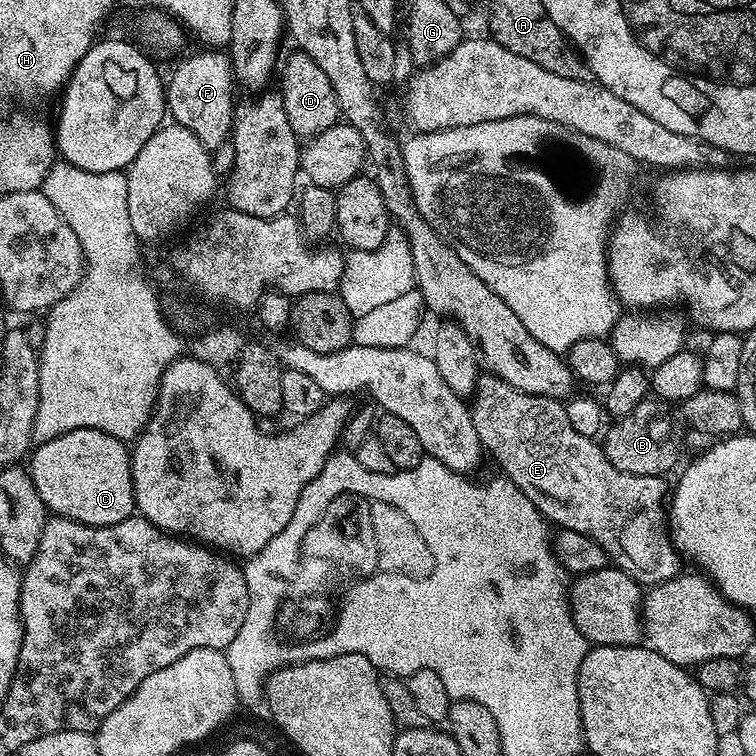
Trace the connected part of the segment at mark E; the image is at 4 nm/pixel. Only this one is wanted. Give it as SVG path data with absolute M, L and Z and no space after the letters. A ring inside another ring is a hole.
M481 375L476 382L470 407L481 449L500 463L499 471L514 482L514 486L518 486L530 502L534 502L545 520L557 529L569 528L593 539L615 567L630 574L630 578L637 580L641 586L655 586L681 575L682 557L670 539L665 481L661 477L620 472L610 458L606 458L603 447L595 439L574 430L565 405L559 399L523 393L500 377Z

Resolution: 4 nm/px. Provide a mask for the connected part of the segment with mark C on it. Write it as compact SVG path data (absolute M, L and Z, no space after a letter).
M79 428L36 444L30 456L31 460L32 481L49 513L67 516L69 520L77 520L90 526L110 526L122 522L137 511L136 495L132 485L132 457L129 445L125 441L114 438L102 430Z

